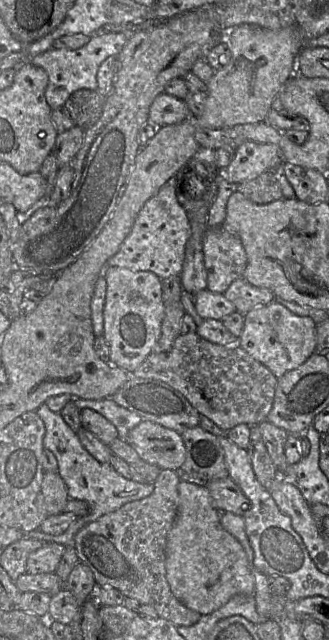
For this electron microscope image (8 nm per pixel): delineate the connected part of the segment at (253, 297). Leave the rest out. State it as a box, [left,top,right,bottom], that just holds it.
[223,278,275,315]

